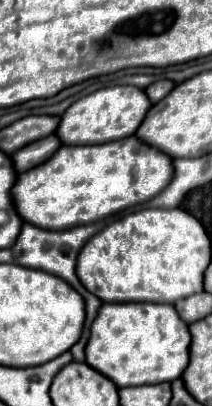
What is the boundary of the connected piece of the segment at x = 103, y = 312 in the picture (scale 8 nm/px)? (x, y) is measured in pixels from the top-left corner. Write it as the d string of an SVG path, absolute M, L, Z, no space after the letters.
M126 302L102 304L90 326L90 338L84 348L86 364L102 376L110 378L118 388L138 384L160 384L180 378L188 366L190 332L188 326L174 316L172 304Z

